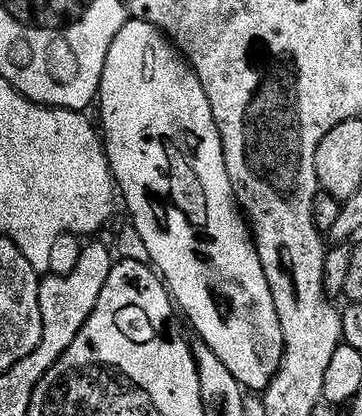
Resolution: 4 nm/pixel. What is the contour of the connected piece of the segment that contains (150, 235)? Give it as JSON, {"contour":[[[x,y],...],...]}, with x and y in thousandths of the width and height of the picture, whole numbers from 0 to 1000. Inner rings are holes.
{"contour":[[[354,48],[326,75],[315,103],[304,103],[304,123],[293,132],[293,161],[282,171],[282,200],[271,226],[276,252],[276,291],[287,365],[298,373],[298,397],[309,406],[315,442],[329,471],[354,490],[354,512],[365,519],[362,548],[392,565],[392,584],[403,584],[403,603],[414,603],[420,637],[436,649],[478,726],[494,750],[519,760],[525,779],[541,788],[539,808],[624,873],[635,901],[657,911],[657,921],[685,940],[727,940],[757,911],[785,861],[785,817],[779,815],[779,776],[768,776],[768,748],[757,738],[757,709],[746,709],[746,680],[735,680],[735,651],[724,651],[724,623],[696,577],[693,548],[674,519],[674,505],[652,483],[646,450],[635,440],[635,421],[624,411],[624,382],[613,353],[613,325],[602,315],[602,296],[591,296],[591,267],[580,267],[580,238],[569,238],[569,219],[558,219],[558,200],[528,156],[497,135],[497,120],[425,65],[401,50]]]}

